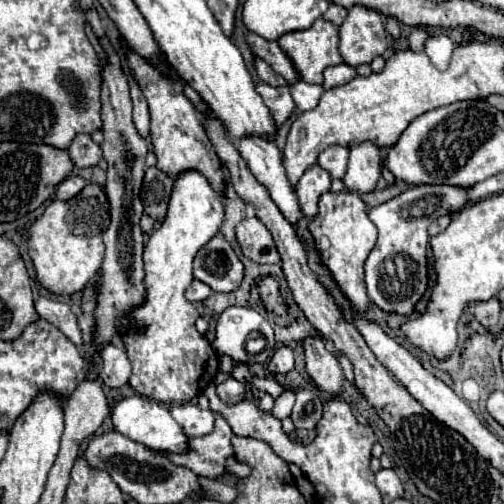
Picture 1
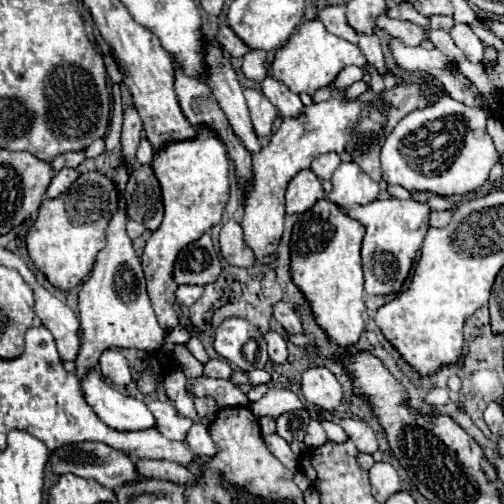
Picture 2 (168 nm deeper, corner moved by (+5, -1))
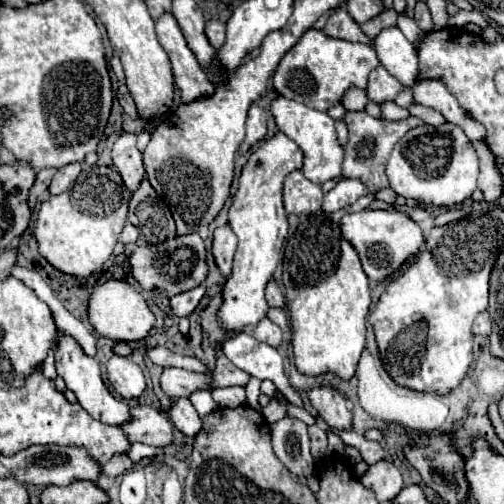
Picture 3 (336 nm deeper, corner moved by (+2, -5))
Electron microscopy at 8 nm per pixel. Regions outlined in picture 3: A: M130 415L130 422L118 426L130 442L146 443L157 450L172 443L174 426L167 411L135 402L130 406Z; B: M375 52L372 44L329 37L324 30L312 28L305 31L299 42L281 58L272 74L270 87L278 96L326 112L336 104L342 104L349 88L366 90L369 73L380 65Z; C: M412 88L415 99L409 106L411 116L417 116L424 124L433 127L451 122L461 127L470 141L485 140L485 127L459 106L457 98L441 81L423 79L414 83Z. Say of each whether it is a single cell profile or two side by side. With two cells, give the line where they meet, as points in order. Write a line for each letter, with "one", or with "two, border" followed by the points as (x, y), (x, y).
A: one
B: one
C: two, border (414, 102), (434, 108), (447, 121)

